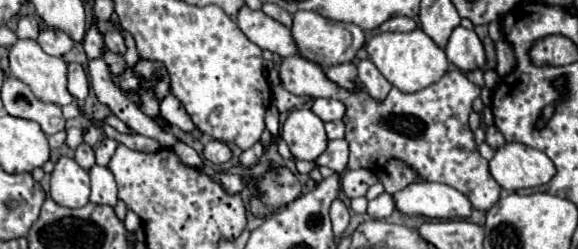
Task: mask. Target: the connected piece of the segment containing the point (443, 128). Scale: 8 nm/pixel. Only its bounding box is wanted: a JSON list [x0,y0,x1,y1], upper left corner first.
[280,57,502,211]

